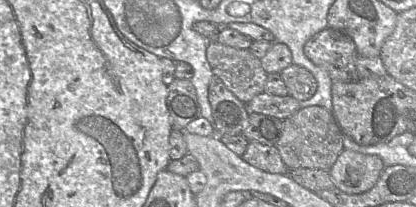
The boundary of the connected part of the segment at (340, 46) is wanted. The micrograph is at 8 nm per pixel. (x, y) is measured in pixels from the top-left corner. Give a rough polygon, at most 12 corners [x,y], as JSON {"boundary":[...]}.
{"boundary":[[327,27],[304,46],[332,81],[360,79],[354,41]]}

